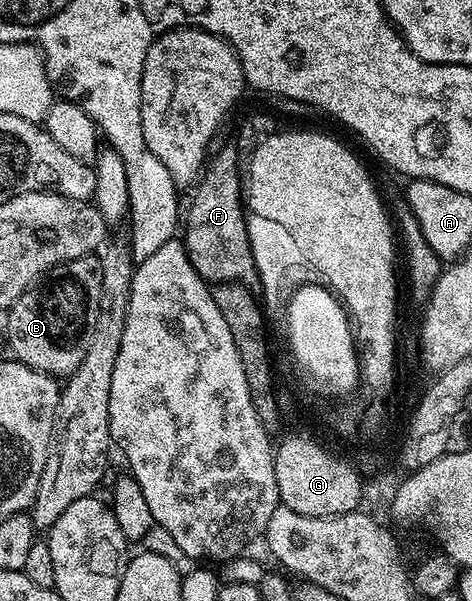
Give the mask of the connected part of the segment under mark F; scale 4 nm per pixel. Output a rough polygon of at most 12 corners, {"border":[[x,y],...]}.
{"border":[[235,144],[206,163],[181,241],[204,282],[259,286]]}

